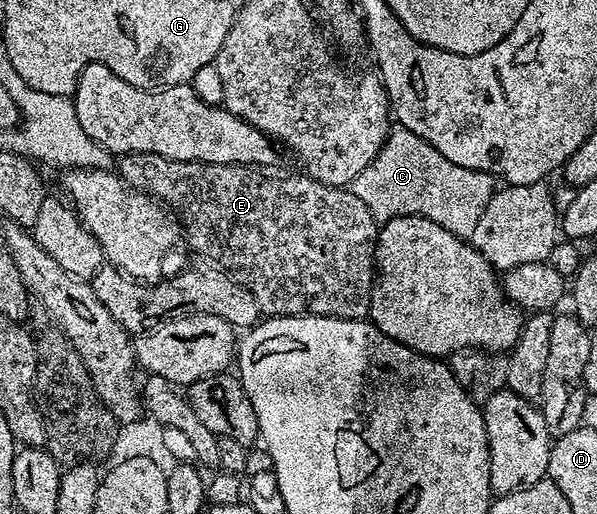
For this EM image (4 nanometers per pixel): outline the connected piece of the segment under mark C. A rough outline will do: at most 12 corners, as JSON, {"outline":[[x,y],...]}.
{"outline":[[400,127],[353,180],[378,222],[472,238],[495,192]]}

